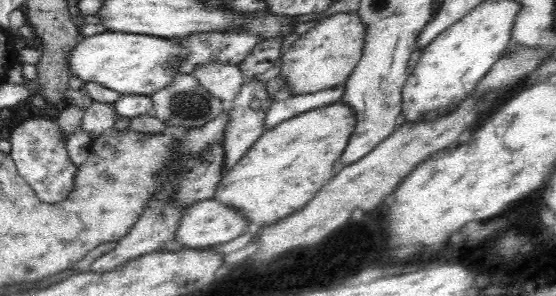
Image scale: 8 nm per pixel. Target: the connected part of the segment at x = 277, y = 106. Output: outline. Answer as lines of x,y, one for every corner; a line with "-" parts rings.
346,82
340,83
335,87
323,88
316,92
292,94
288,98
271,102
268,105
269,109
264,113
263,132
272,130
280,122
290,120
290,118
300,116
300,114
310,110
342,101
344,92
346,92

